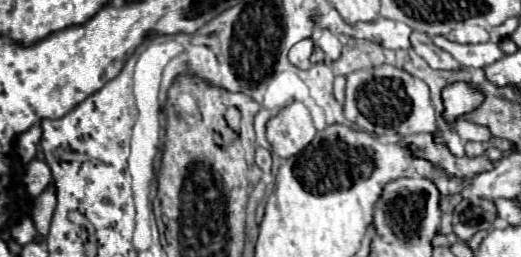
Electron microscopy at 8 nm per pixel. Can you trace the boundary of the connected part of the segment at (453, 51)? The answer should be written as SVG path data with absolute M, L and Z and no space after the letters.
M438 35L438 37L434 37L434 43L436 43L436 47L448 51L464 67L484 67L484 65L490 65L504 57L500 47L492 41L478 43L478 45L462 45L462 43L454 43L454 41Z

